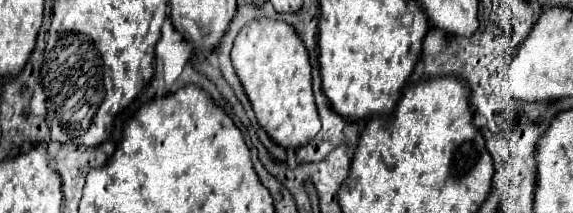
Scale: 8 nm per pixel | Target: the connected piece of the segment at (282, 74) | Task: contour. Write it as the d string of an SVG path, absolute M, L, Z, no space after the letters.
M253 20L237 36L231 60L259 126L283 148L305 146L319 132L321 122L311 92L311 62L295 28L279 20Z

